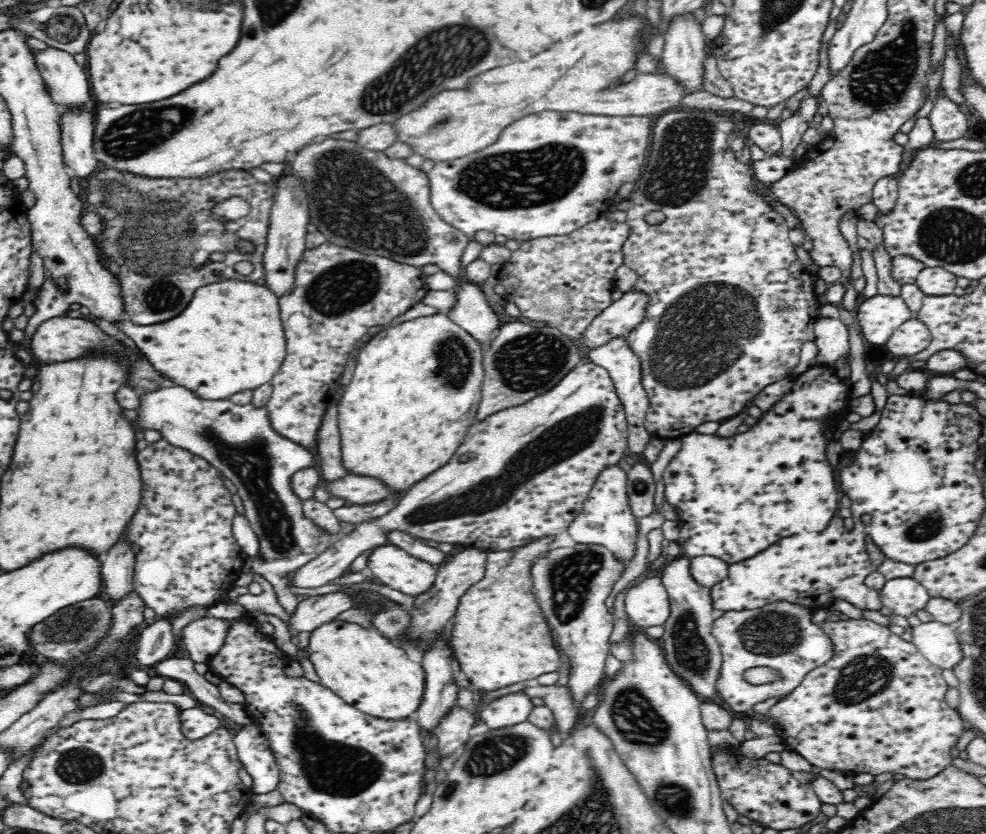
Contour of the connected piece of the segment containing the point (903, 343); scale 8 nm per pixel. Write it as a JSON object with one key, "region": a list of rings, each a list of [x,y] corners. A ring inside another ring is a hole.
{"region":[[[917,318],[902,323],[885,342],[892,358],[912,358],[926,350],[932,342],[930,329]]]}

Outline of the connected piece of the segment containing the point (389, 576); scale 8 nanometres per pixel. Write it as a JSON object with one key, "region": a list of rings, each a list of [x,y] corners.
{"region":[[[394,545],[376,547],[367,568],[382,584],[413,597],[426,595],[437,574],[436,566]]]}

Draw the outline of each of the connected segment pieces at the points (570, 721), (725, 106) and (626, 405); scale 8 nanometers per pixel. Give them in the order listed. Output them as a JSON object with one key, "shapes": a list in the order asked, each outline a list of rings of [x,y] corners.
{"shapes":[[[[567,685],[565,687],[537,686],[527,687],[518,693],[526,697],[543,698],[545,705],[553,712],[557,731],[562,738],[567,738],[576,726],[574,705],[571,701]]],[[[696,90],[682,100],[681,108],[698,108],[707,111],[737,110],[751,114],[755,104],[738,98],[736,95],[722,97],[704,90]]],[[[614,338],[608,344],[590,350],[588,358],[596,366],[601,366],[610,375],[615,386],[616,395],[618,395],[618,399],[622,403],[627,419],[627,450],[630,453],[640,454],[646,448],[651,435],[645,428],[645,419],[650,409],[650,402],[641,381],[641,364],[639,363],[639,358],[626,344],[626,338]]]]}

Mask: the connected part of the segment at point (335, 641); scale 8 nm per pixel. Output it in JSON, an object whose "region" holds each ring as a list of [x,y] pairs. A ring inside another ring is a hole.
{"region":[[[334,619],[320,624],[310,632],[307,657],[311,660],[319,682],[327,686],[334,694],[342,697],[348,704],[372,716],[388,719],[408,717],[417,710],[420,697],[424,692],[424,670],[413,662],[401,646],[382,637],[374,629],[368,629],[354,621]]]}

